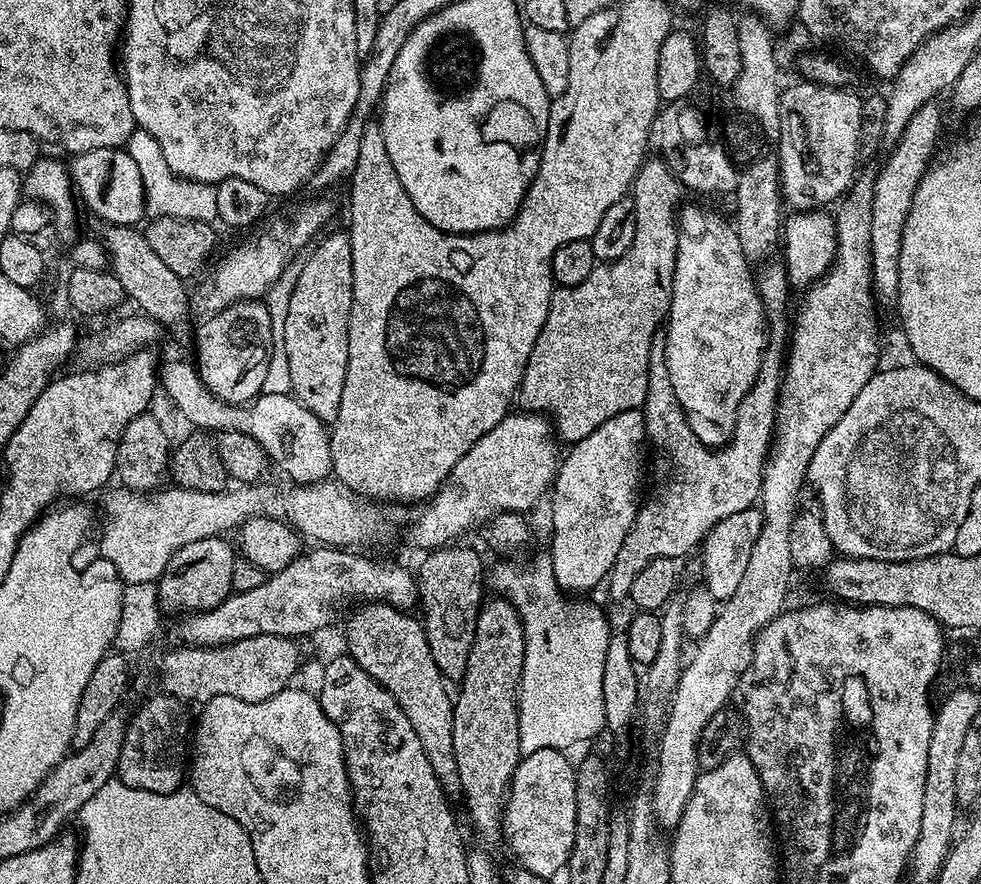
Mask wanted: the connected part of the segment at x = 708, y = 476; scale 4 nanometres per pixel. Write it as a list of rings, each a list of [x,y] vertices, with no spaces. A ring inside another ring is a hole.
[[[768,262],[763,265],[764,273],[759,273],[758,276],[758,291],[760,298],[764,302],[764,311],[766,313],[766,328],[768,333],[768,347],[764,349],[764,357],[762,358],[762,366],[758,370],[758,378],[754,382],[752,389],[746,394],[746,398],[742,398],[742,402],[738,406],[738,414],[734,422],[734,430],[732,437],[728,439],[727,444],[718,448],[708,448],[702,443],[700,439],[694,434],[694,430],[690,430],[688,419],[684,417],[682,406],[678,402],[678,398],[674,394],[674,386],[670,384],[670,370],[664,361],[664,346],[663,343],[656,342],[652,346],[652,357],[648,363],[648,389],[646,390],[646,398],[644,399],[643,414],[644,414],[644,434],[646,437],[647,447],[650,449],[650,464],[652,460],[652,489],[647,489],[646,499],[637,507],[636,517],[634,518],[634,526],[630,530],[630,534],[626,534],[626,542],[622,542],[622,550],[618,550],[618,558],[614,558],[614,566],[608,571],[606,577],[606,588],[608,584],[608,592],[616,600],[627,601],[630,597],[630,586],[634,586],[634,578],[638,578],[638,574],[642,574],[642,570],[646,570],[646,566],[654,558],[684,558],[684,555],[691,550],[692,547],[699,545],[708,532],[718,522],[722,522],[722,518],[730,518],[730,514],[738,514],[742,510],[753,507],[760,499],[760,487],[762,486],[762,478],[764,477],[764,461],[768,459],[768,453],[774,443],[774,433],[776,430],[776,407],[780,401],[780,381],[784,374],[784,366],[786,363],[786,339],[790,334],[790,320],[784,315],[788,312],[788,292],[790,292],[790,285],[788,281],[788,274],[783,263],[772,264]]]

